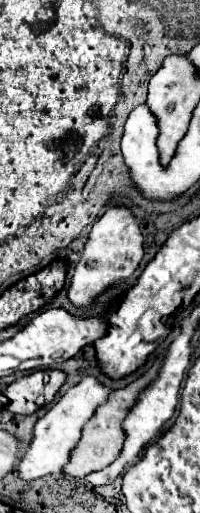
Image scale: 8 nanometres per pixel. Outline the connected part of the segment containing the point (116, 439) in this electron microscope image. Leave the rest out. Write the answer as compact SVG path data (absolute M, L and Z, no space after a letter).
M162 352L162 354L158 354L158 356L154 358L154 364L152 364L152 368L150 368L146 374L142 374L138 380L134 380L134 382L128 384L126 388L120 388L120 390L116 390L114 394L110 394L108 402L96 410L94 418L90 418L88 424L84 426L82 438L80 438L76 450L72 452L72 458L70 458L68 466L64 466L64 472L66 472L66 474L70 474L70 476L74 476L74 478L84 478L88 472L102 470L102 468L106 468L108 464L112 464L112 462L120 456L122 446L124 446L124 438L126 438L126 432L124 432L124 428L122 428L122 422L124 422L126 414L130 412L130 408L136 404L140 392L142 392L144 388L148 388L148 386L156 380L156 376L158 376L158 372L160 372L160 368L162 368L162 364L164 364L164 354L166 354L166 352Z

